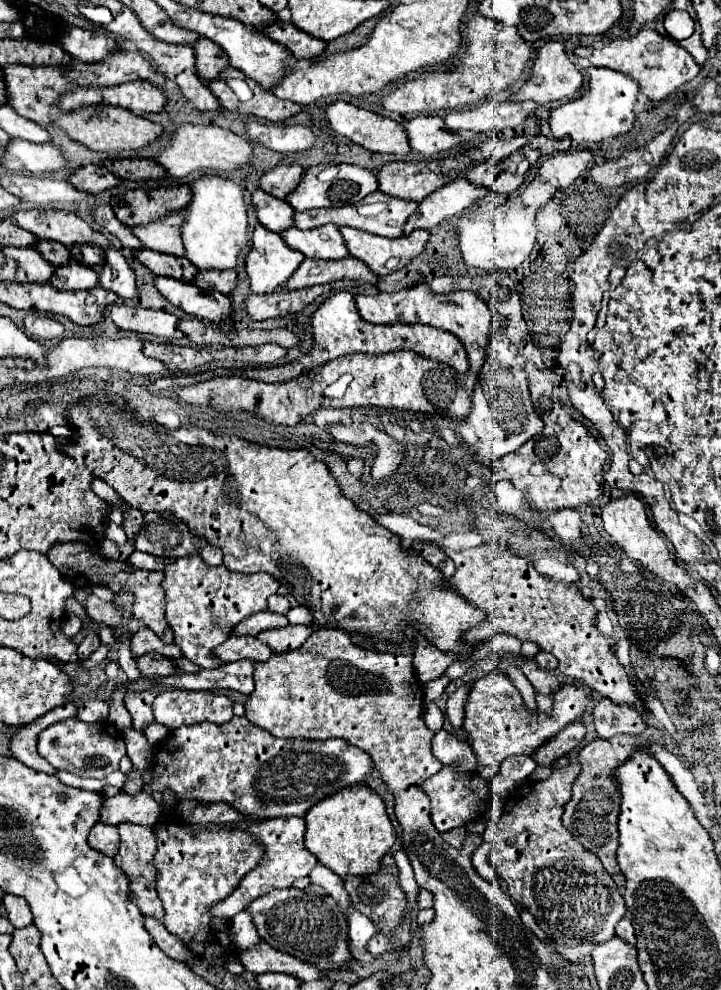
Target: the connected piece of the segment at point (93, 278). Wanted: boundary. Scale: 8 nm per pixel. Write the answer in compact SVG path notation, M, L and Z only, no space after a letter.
M70 261L66 267L58 267L52 273L50 285L60 291L80 291L98 285L98 273L92 267Z

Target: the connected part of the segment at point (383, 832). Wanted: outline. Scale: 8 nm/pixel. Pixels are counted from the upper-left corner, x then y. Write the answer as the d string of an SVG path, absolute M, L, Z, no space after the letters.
M366 785L342 789L318 805L314 805L306 819L306 849L318 857L318 861L340 875L372 875L380 869L382 857L392 849L396 841L394 827L388 819L382 799Z

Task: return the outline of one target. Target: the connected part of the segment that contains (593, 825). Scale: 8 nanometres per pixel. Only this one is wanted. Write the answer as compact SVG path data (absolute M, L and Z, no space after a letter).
M616 735L612 739L594 739L578 753L578 763L582 765L582 773L572 787L572 799L568 801L562 823L580 841L588 851L592 851L610 873L618 887L624 887L624 875L616 861L616 847L618 847L618 815L620 815L620 787L612 779L612 771L626 763L630 755L636 751L646 751L652 745L650 739L632 737L632 735Z

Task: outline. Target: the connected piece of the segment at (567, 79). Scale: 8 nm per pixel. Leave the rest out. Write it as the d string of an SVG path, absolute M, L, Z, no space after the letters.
M548 41L538 49L538 55L532 65L532 77L518 89L518 93L510 95L512 101L534 101L538 105L558 101L558 99L574 99L578 89L582 87L582 75L568 59L564 45L556 41Z

